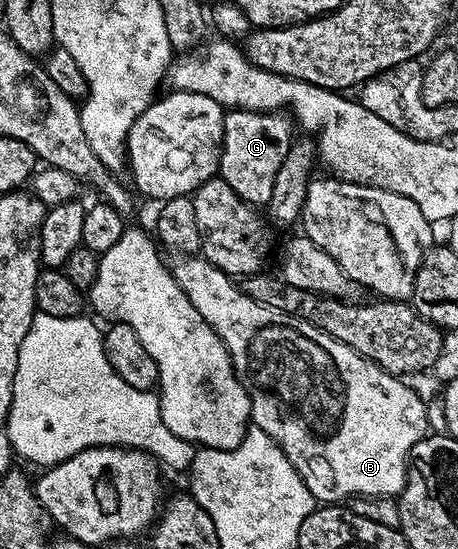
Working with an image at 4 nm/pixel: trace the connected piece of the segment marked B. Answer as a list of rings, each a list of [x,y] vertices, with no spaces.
[[[201,254],[179,256],[176,261],[176,264],[170,265],[170,270],[177,286],[181,286],[181,290],[185,290],[189,302],[193,302],[193,306],[197,306],[197,312],[201,314],[201,318],[205,318],[211,329],[223,339],[223,345],[229,350],[235,371],[246,383],[247,393],[251,395],[251,420],[254,427],[263,430],[288,456],[289,462],[296,468],[297,474],[304,480],[305,486],[312,492],[316,501],[327,506],[335,506],[340,502],[350,501],[353,496],[398,497],[399,493],[403,491],[403,487],[407,485],[407,470],[413,446],[429,432],[427,408],[423,405],[422,398],[407,385],[407,382],[398,376],[392,376],[383,368],[378,368],[374,362],[366,360],[364,356],[357,354],[349,346],[342,344],[340,340],[335,340],[329,334],[325,334],[317,326],[296,316],[290,316],[288,312],[270,308],[261,302],[253,302],[253,298],[246,296],[242,287],[232,277],[225,275],[220,268],[213,266],[213,262],[209,262]]]

